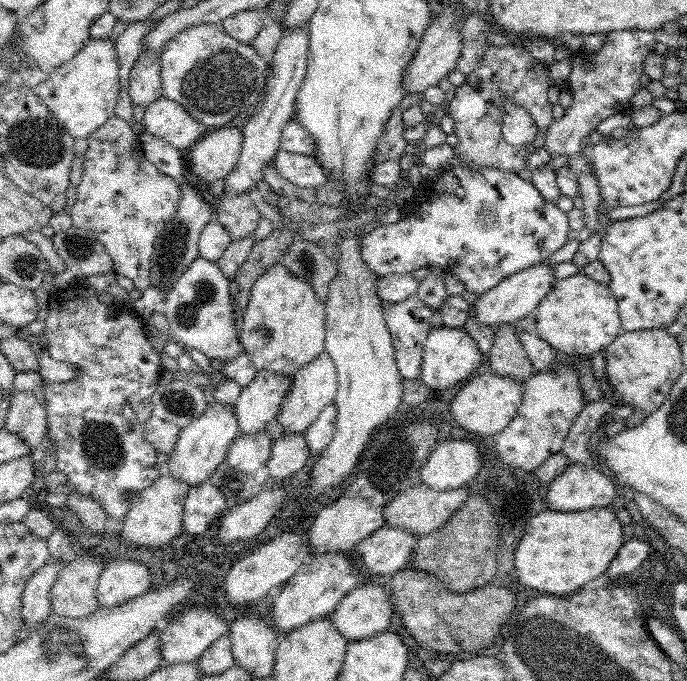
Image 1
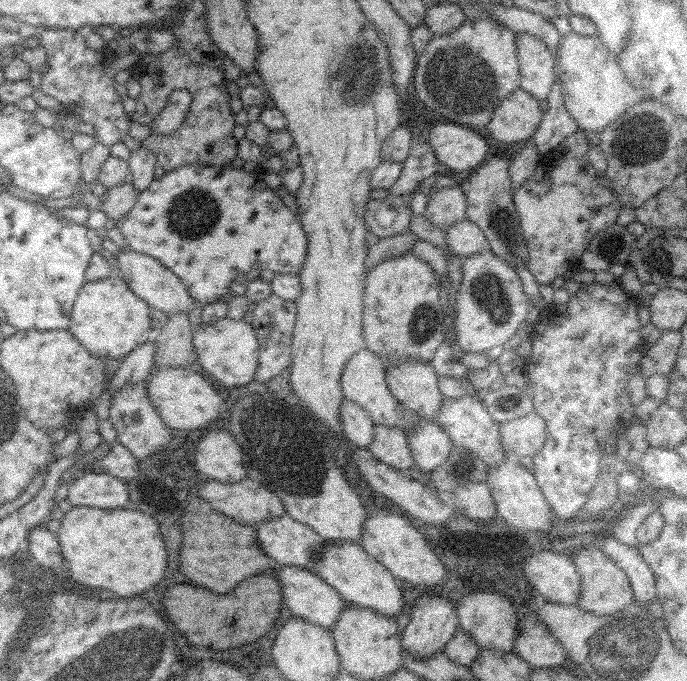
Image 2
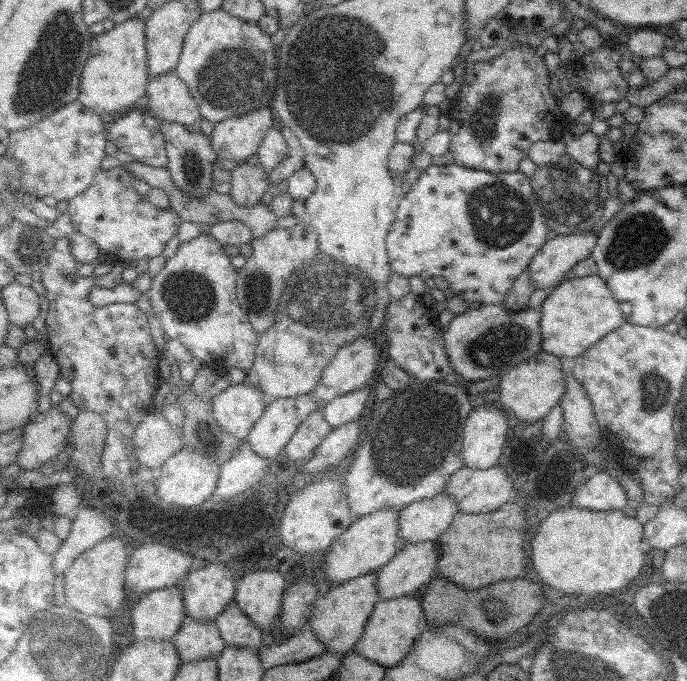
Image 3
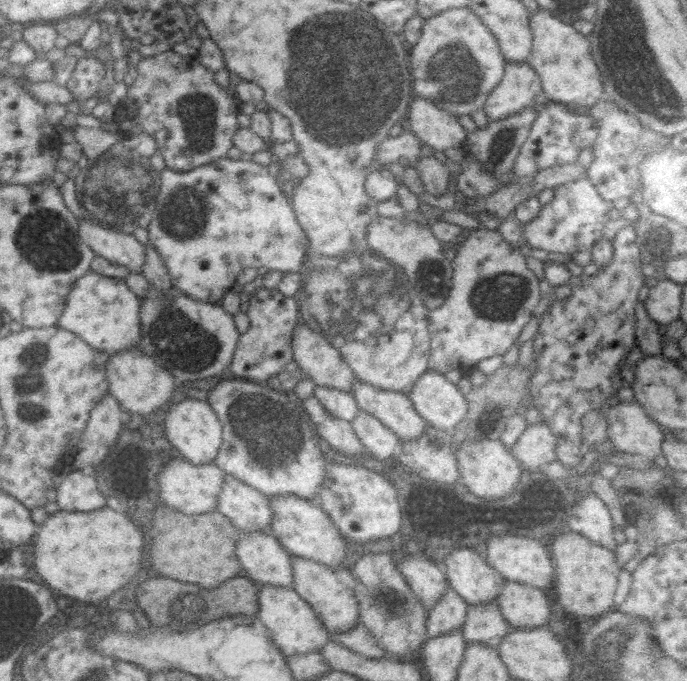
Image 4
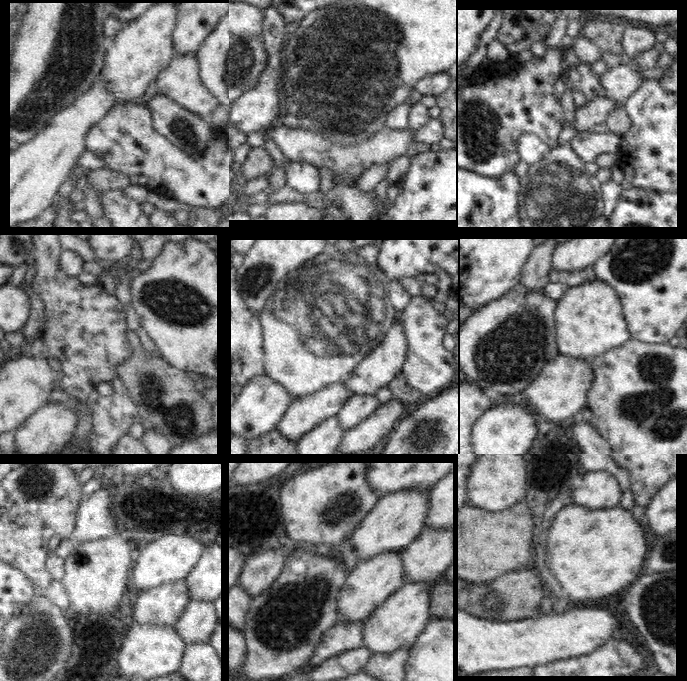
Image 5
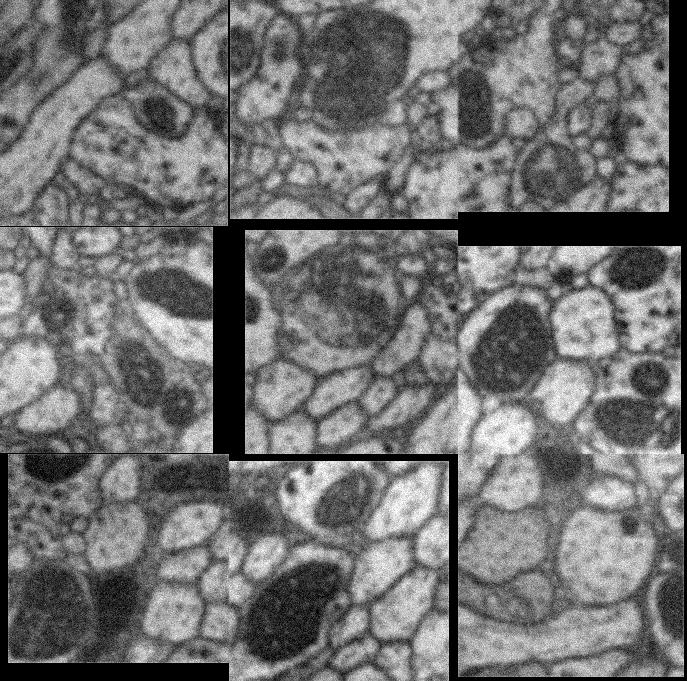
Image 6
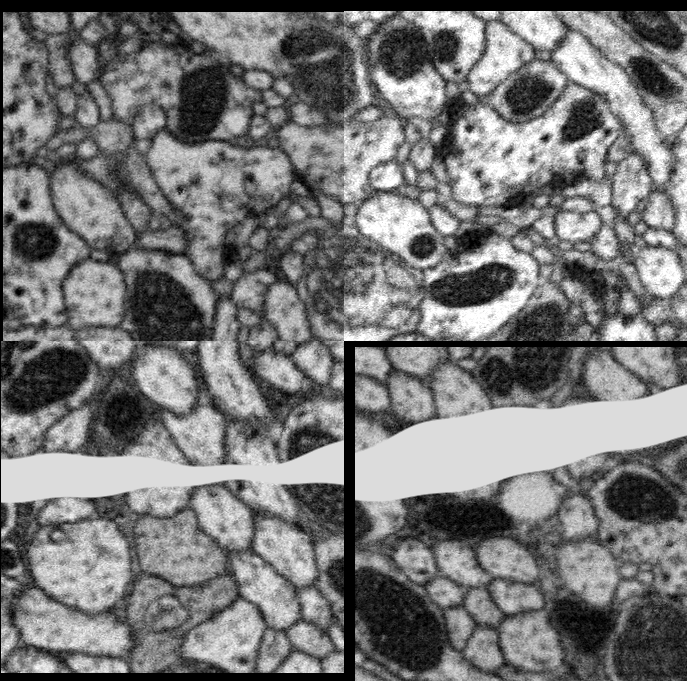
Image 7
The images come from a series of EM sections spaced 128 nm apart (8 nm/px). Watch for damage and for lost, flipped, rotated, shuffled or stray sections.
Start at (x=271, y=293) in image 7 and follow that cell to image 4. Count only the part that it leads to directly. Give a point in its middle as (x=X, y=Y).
(x=318, y=361)

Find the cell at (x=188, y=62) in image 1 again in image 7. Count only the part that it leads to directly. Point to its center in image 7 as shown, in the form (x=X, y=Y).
(x=452, y=39)

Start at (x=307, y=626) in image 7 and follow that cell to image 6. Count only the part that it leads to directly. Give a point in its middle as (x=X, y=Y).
(x=364, y=650)

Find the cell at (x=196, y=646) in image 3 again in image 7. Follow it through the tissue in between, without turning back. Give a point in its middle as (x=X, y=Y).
(x=475, y=602)

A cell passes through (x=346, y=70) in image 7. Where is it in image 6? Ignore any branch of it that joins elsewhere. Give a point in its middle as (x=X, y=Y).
(x=360, y=60)

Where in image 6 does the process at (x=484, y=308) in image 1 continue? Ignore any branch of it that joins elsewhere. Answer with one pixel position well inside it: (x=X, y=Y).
(x=574, y=257)

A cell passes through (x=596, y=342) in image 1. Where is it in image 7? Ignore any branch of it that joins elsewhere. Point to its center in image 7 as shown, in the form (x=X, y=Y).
(x=95, y=294)

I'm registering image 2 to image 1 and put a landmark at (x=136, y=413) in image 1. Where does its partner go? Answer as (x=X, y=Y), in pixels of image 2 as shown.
(x=550, y=413)

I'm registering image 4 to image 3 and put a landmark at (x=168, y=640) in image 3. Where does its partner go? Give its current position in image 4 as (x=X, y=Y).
(x=518, y=640)

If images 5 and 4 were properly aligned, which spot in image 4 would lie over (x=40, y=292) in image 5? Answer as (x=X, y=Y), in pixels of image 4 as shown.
(x=633, y=284)

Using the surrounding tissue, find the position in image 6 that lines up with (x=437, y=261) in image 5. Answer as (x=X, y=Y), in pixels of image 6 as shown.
(x=451, y=251)

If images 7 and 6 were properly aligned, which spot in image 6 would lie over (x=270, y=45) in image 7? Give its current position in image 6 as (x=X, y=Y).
(x=418, y=41)

